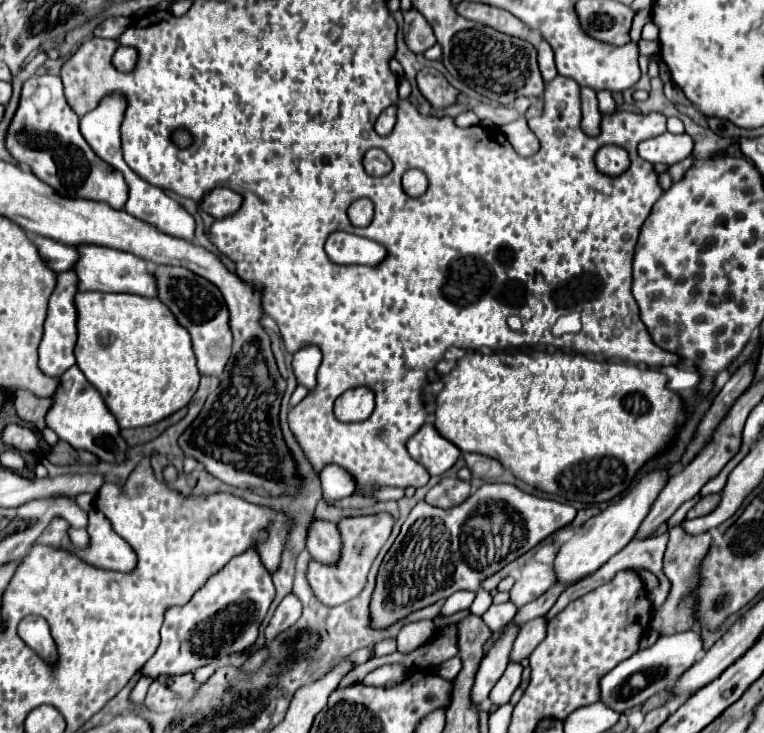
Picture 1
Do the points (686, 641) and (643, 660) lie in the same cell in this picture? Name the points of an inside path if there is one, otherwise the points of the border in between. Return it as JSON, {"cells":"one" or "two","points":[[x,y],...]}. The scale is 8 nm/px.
{"cells":"one","points":[[664,656]]}

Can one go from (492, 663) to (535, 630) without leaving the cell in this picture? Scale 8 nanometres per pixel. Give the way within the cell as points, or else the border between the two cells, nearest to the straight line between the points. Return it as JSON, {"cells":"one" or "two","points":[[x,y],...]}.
{"cells":"two","points":[[510,661],[510,653],[512,652],[514,641],[517,639],[518,633],[520,632],[520,627]]}

